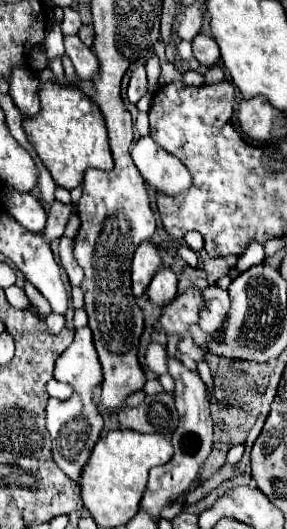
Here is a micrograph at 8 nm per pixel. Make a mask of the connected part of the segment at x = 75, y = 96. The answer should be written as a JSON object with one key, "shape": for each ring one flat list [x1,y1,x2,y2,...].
{"shape":[[57,83,41,85,41,111,39,117,23,117,23,129,33,145,37,157,51,173,59,187,75,189,83,183,85,169,113,169,107,129,97,105,79,89,61,87]]}

